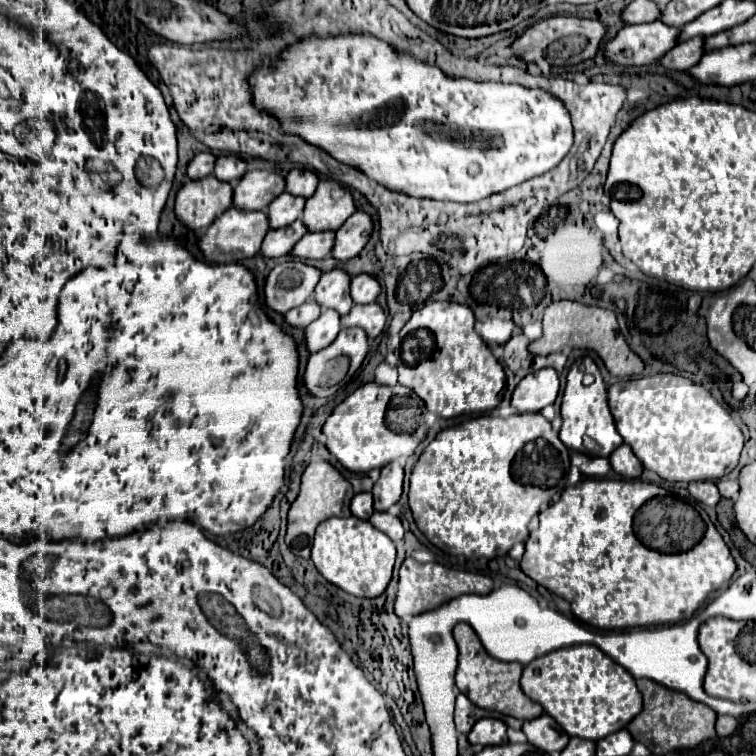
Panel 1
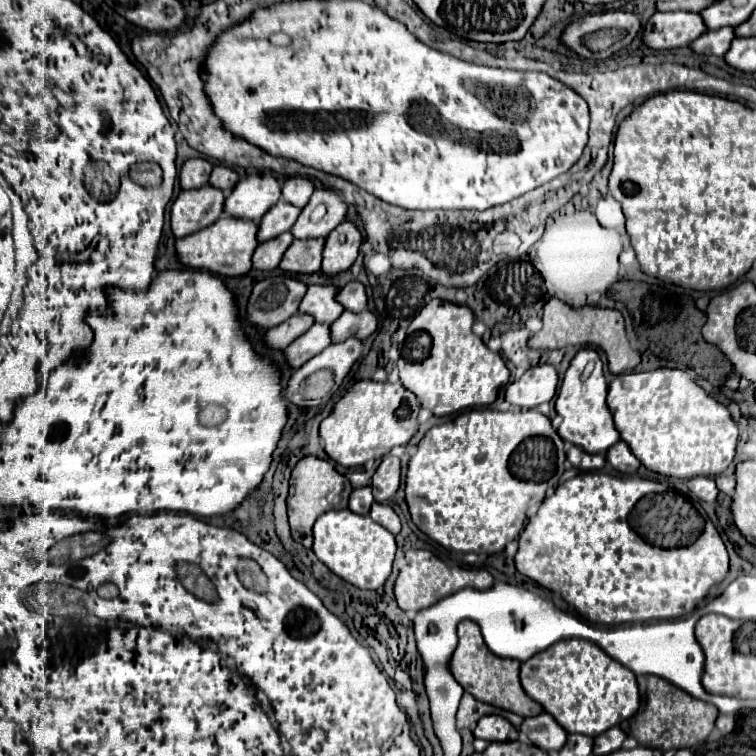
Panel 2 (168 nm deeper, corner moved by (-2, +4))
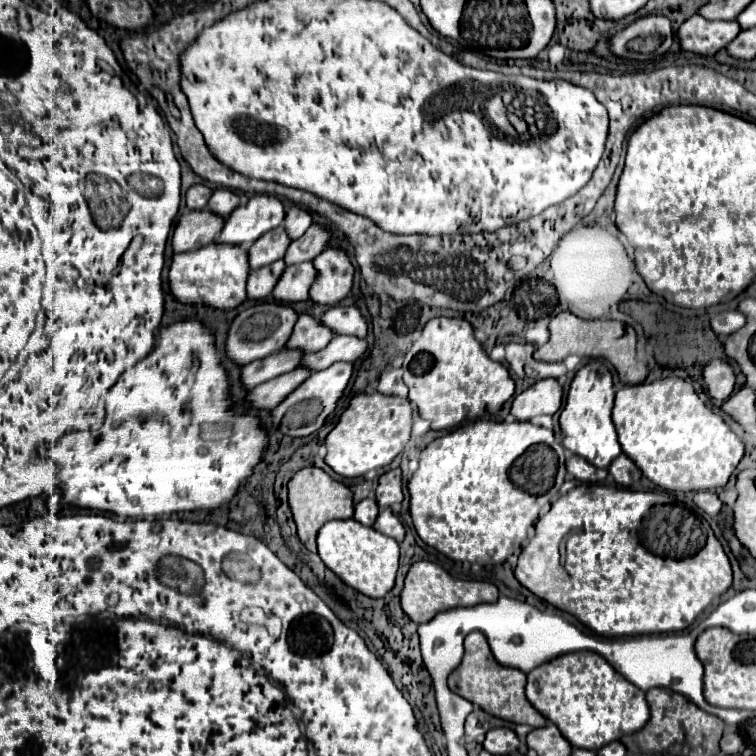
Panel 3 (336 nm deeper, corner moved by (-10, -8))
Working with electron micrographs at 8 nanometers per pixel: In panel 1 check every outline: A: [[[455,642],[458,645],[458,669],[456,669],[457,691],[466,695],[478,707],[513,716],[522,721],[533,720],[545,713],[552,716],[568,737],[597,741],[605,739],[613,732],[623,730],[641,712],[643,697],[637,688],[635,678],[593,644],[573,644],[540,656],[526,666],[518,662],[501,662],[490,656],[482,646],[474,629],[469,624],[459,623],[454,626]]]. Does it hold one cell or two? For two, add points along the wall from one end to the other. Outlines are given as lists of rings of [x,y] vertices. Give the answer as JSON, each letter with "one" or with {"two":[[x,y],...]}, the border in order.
{"A":{"two":[[524,666],[521,671],[519,686],[533,701],[536,701],[541,706],[544,712]]}}

